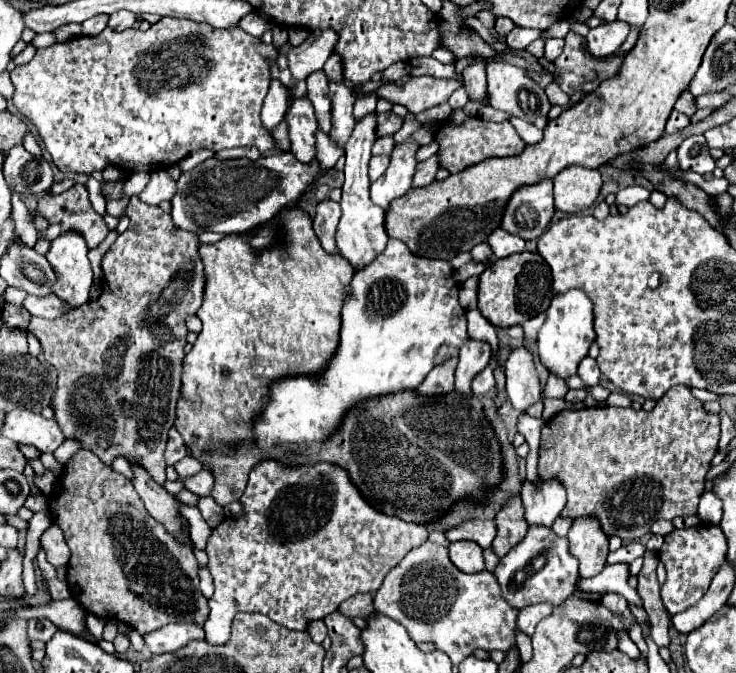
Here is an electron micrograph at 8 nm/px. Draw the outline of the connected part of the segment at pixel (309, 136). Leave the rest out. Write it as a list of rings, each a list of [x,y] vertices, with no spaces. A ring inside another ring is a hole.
[[[293,97],[285,113],[285,123],[291,137],[291,153],[301,161],[309,163],[315,159],[315,129],[317,117],[313,115],[313,103],[309,97]]]

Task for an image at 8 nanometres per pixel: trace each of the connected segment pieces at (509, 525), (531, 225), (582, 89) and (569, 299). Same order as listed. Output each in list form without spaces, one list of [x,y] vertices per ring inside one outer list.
[[[511,495],[507,499],[507,503],[495,515],[495,525],[497,525],[497,537],[493,541],[493,551],[499,557],[503,557],[527,535],[529,529],[529,523],[525,523],[523,517],[523,505],[519,495]]]
[[[545,179],[537,185],[527,185],[515,191],[507,203],[501,227],[509,233],[521,235],[525,241],[539,239],[553,213],[553,183]]]
[[[569,31],[565,37],[565,49],[561,57],[555,59],[555,81],[567,93],[591,93],[599,87],[601,81],[617,75],[625,53],[613,53],[605,59],[605,69],[601,59],[593,59],[585,47],[585,37]]]
[[[569,289],[567,293],[555,295],[549,309],[547,309],[547,319],[545,319],[545,323],[543,323],[543,327],[539,329],[539,335],[537,335],[541,363],[551,373],[555,373],[563,379],[569,377],[569,375],[575,375],[577,365],[587,355],[593,341],[595,341],[593,303],[591,303],[589,297],[585,297],[585,291]]]

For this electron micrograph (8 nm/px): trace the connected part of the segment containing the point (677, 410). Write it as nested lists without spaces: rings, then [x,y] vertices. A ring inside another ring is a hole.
[[[673,387],[669,389],[655,405],[653,411],[635,411],[631,407],[627,407],[625,411],[621,407],[589,407],[589,409],[581,409],[581,411],[561,411],[557,413],[551,421],[545,423],[543,431],[541,431],[541,449],[539,449],[539,475],[543,479],[549,479],[549,477],[559,477],[563,483],[565,483],[565,489],[567,489],[567,505],[565,509],[561,511],[563,517],[581,517],[581,515],[595,515],[601,525],[603,525],[603,531],[607,535],[617,535],[621,539],[641,539],[643,535],[649,533],[651,525],[659,519],[673,519],[673,517],[679,517],[679,515],[695,515],[697,511],[697,503],[699,503],[699,497],[705,489],[705,475],[709,471],[709,463],[713,459],[713,455],[717,453],[717,441],[719,441],[719,417],[717,415],[709,415],[703,411],[703,403],[697,401],[689,387]]]

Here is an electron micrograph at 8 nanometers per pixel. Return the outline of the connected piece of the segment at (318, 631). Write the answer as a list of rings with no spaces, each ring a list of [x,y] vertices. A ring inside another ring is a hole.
[[[317,621],[317,623],[311,623],[309,625],[309,629],[307,629],[307,633],[311,635],[311,639],[315,641],[315,643],[323,643],[323,639],[325,639],[325,625],[323,625],[323,621]]]

